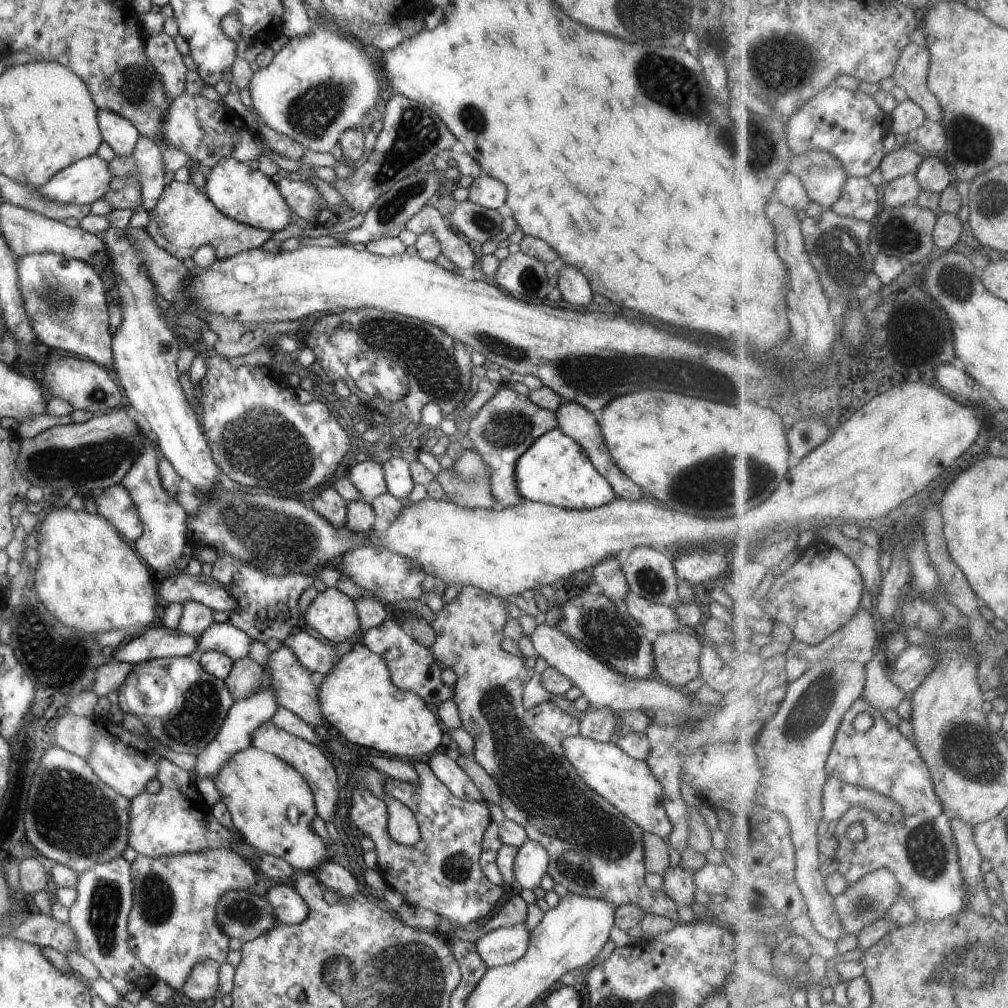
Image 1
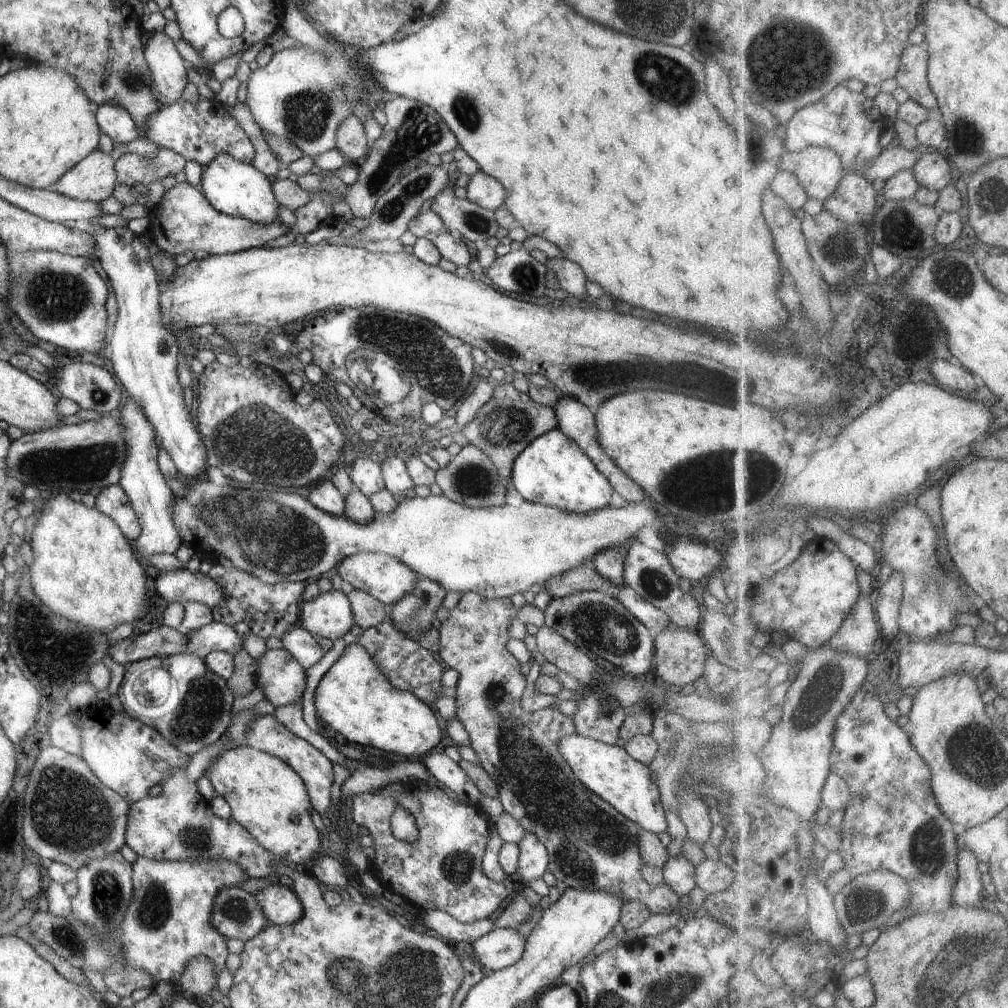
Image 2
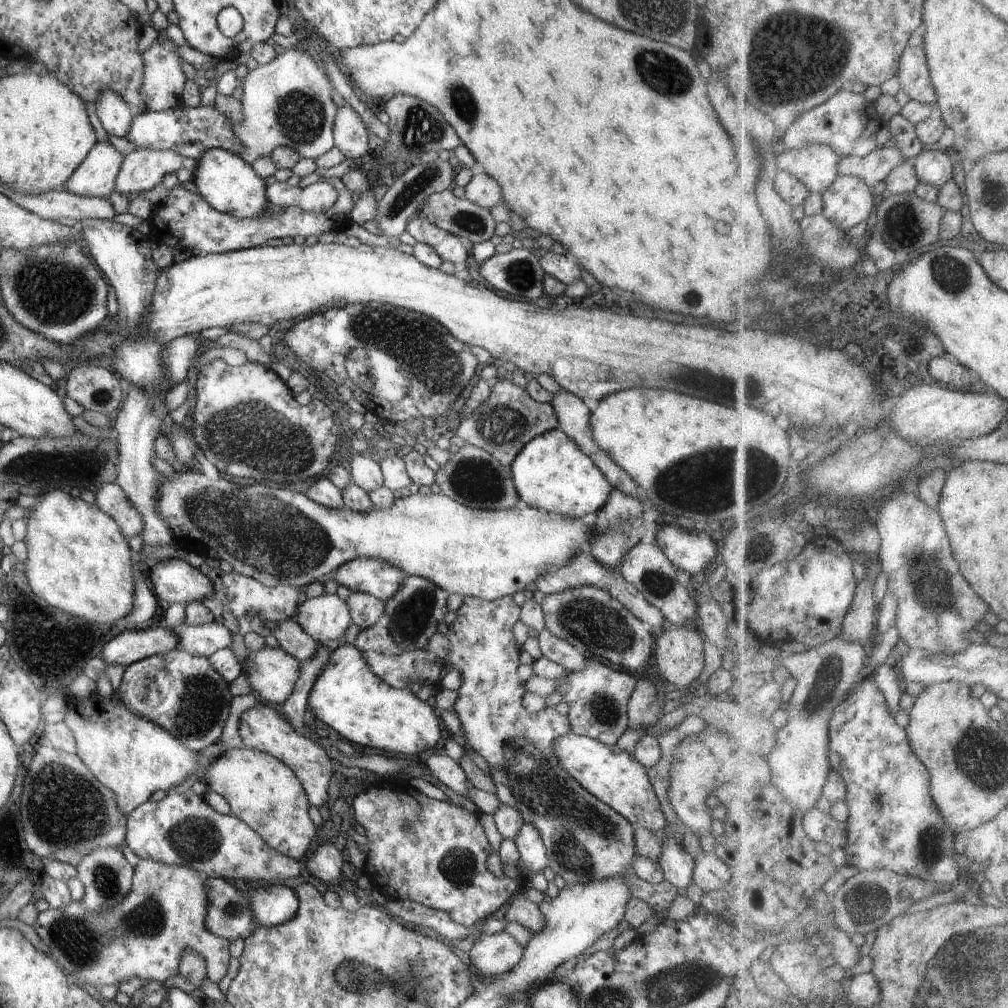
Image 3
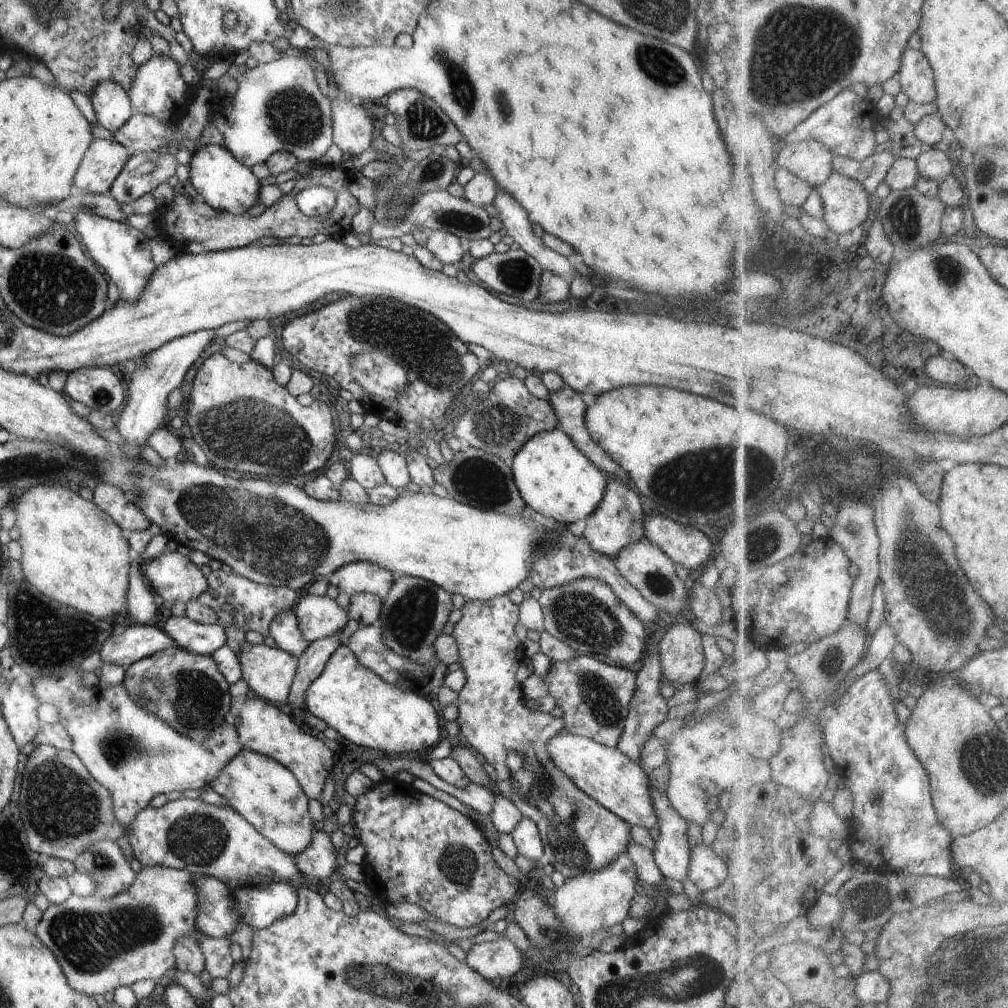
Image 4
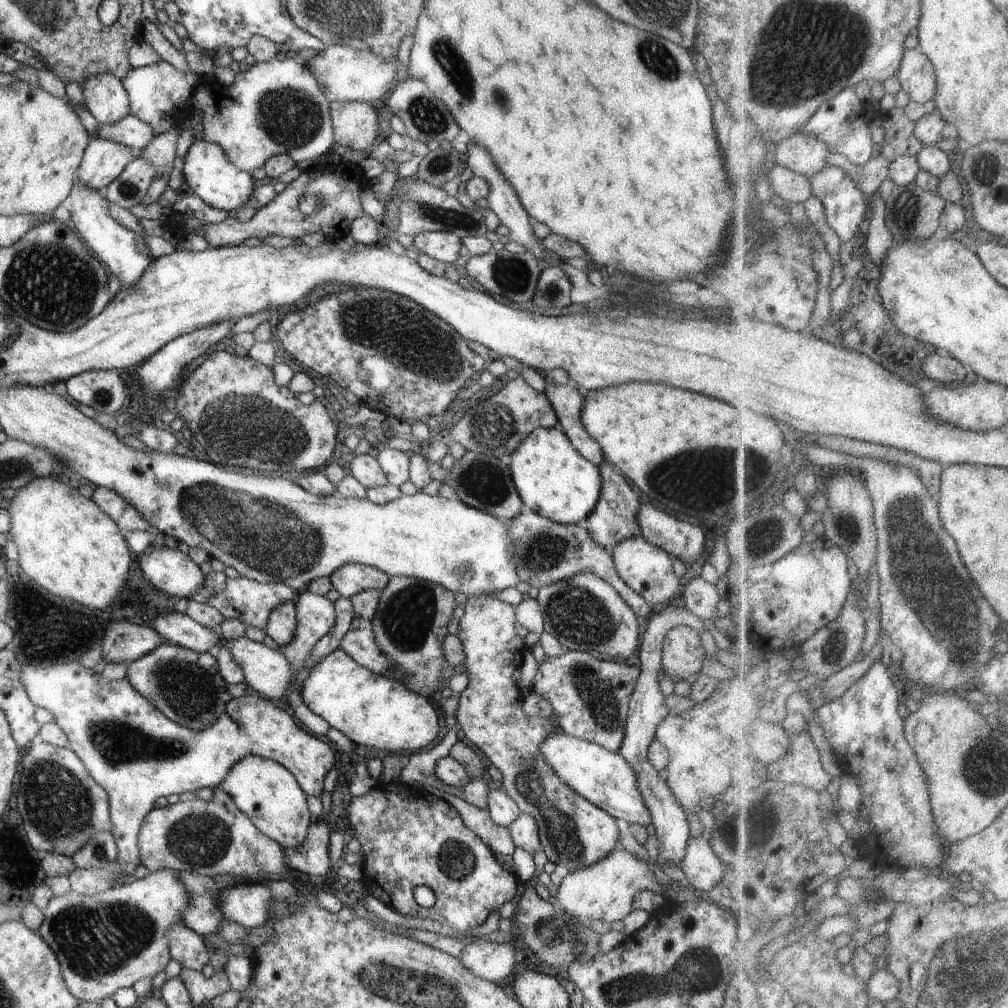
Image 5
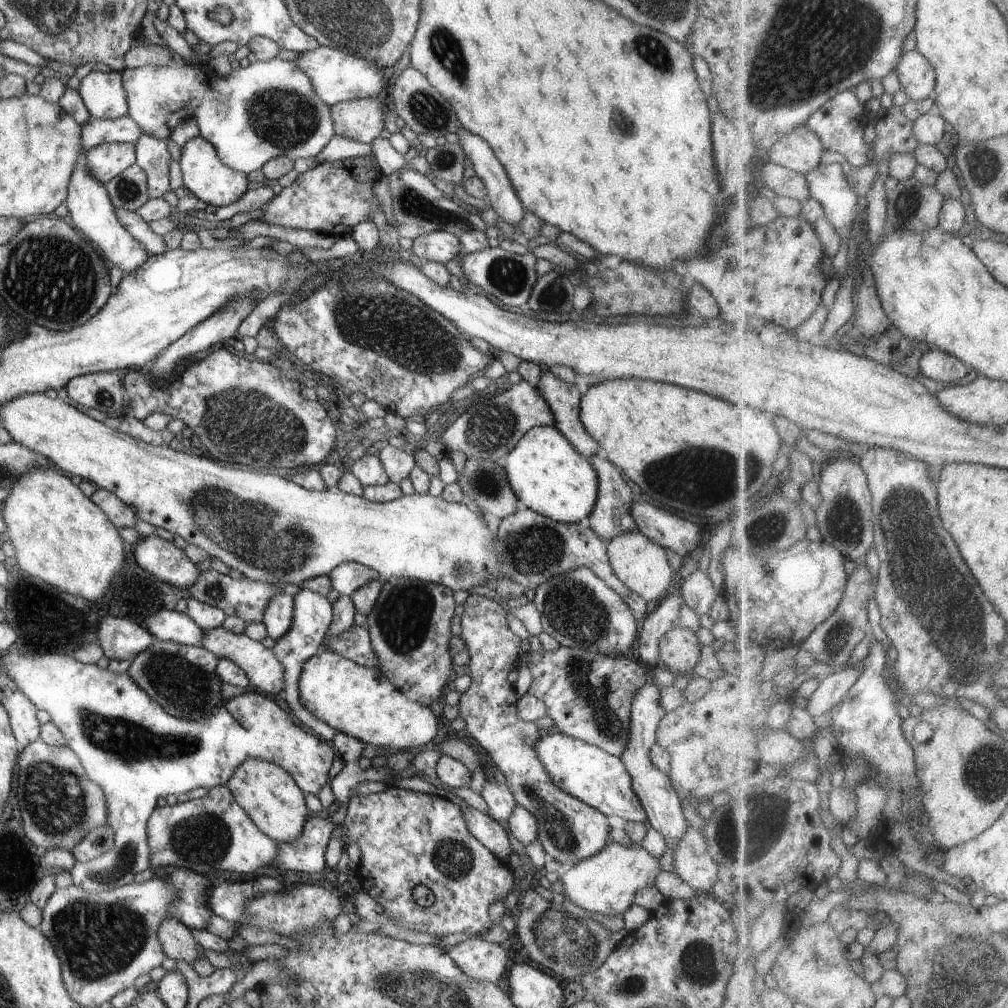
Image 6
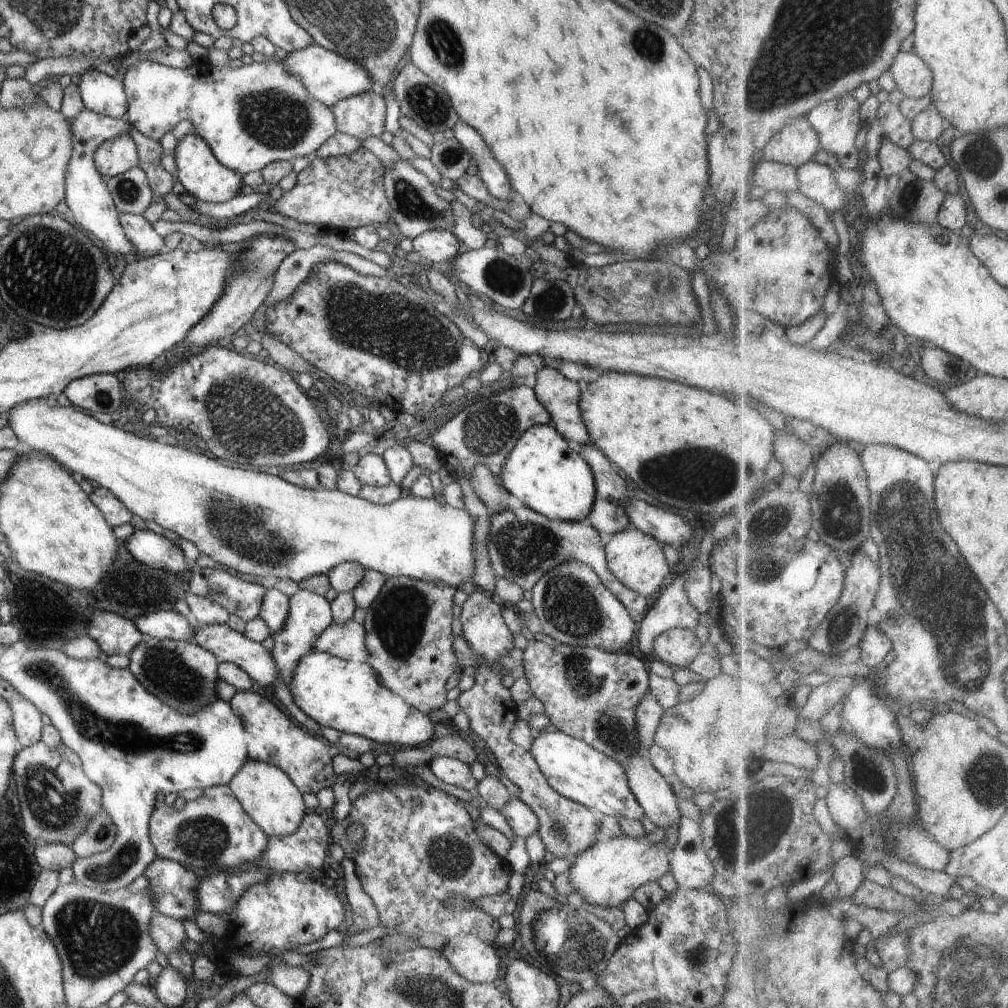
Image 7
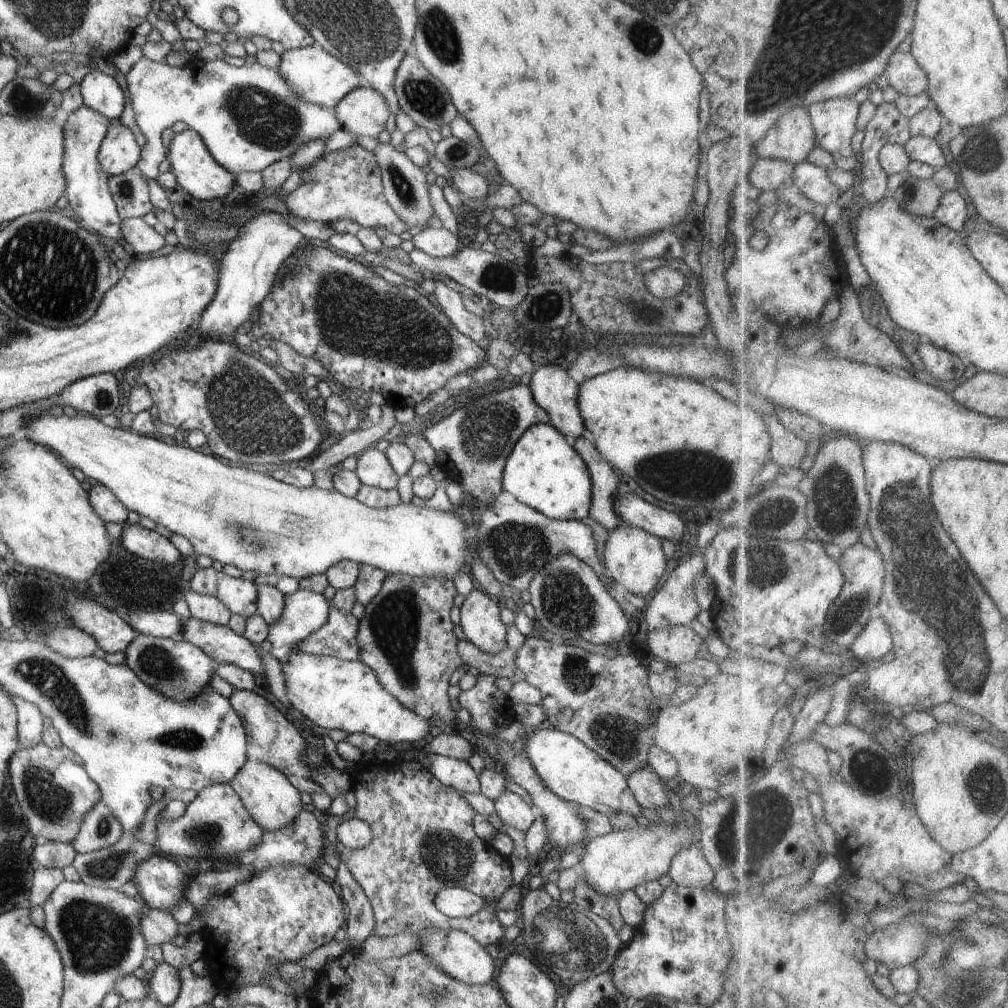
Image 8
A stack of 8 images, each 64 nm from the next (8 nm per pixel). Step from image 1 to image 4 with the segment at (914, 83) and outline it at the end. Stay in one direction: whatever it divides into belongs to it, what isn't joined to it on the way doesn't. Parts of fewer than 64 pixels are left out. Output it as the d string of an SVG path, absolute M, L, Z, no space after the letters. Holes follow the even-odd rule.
M922 48L905 52L900 76L902 90L910 100L923 105L936 102L939 92L935 68Z

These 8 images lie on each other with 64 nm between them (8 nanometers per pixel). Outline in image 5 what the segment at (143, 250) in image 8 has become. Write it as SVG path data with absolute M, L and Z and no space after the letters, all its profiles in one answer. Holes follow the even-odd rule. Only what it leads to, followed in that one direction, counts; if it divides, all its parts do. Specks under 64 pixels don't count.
M110 202L107 207L109 213L114 217L114 220L117 220L121 225L124 225L132 232L139 234L146 241L146 244L149 246L150 254L154 259L170 254L176 249L176 246L172 246L172 244L164 240L163 237L155 237L147 234L146 230L140 225L139 218L132 214L130 210Z

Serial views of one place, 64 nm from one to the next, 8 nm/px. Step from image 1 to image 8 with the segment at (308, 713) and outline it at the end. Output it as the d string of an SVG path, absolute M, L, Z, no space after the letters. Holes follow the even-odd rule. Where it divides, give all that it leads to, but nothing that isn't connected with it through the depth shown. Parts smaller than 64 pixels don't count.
M194 617L181 619L182 628L172 639L186 641L201 648L218 664L235 664L253 675L264 672L264 663L258 656L256 645L230 627L215 625Z

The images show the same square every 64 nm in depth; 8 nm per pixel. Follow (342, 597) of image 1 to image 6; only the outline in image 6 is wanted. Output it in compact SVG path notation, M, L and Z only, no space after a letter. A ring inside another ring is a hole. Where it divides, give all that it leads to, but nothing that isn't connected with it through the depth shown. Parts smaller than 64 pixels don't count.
M300 589L293 596L293 617L292 624L288 629L288 632L275 640L275 646L272 648L274 656L278 657L278 660L284 667L284 694L286 694L286 702L292 710L292 714L296 715L298 720L302 724L306 724L312 732L318 738L324 739L329 742L334 738L337 733L334 728L328 726L324 721L316 718L309 710L306 710L302 704L300 704L300 697L298 694L298 679L304 666L304 663L314 656L316 651L321 650L321 643L327 636L330 624L333 619L332 603L326 599L325 596L320 596L318 593Z

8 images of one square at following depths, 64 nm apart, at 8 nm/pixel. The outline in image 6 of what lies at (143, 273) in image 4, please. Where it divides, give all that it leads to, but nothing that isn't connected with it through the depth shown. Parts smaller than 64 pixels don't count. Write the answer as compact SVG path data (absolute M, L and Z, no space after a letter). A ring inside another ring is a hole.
M124 116L117 119L99 119L90 117L86 124L81 126L81 151L77 156L77 163L74 172L70 177L67 190L66 206L69 210L71 224L90 241L98 254L108 266L118 265L122 268L124 276L135 271L141 264L146 262L149 254L144 247L130 236L130 233L122 226L115 213L115 206L111 201L107 188L103 182L91 175L91 170L87 167L86 153L96 145L102 143L129 142L136 143L140 136L145 133L140 130L140 126L130 117Z

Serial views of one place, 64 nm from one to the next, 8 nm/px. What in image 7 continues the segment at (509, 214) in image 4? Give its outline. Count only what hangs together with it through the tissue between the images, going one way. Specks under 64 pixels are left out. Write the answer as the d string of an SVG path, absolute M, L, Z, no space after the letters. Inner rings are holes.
M458 121L453 127L454 138L470 153L474 158L476 166L479 168L478 176L487 186L488 192L497 199L511 200L511 184L508 175L504 172L503 166L498 164L494 155L488 150L488 146L482 136L468 126L464 121Z

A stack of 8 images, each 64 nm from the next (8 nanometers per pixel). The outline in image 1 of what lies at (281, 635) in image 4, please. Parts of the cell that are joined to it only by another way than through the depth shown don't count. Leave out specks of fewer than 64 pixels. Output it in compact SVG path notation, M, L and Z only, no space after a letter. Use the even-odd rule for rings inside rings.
M301 630L288 635L283 644L289 648L306 670L326 676L339 659L331 643L322 644L314 636Z

